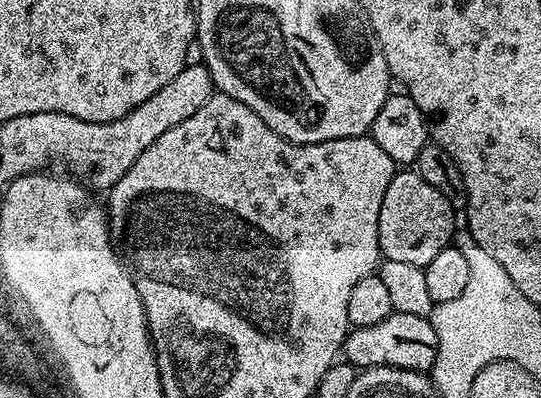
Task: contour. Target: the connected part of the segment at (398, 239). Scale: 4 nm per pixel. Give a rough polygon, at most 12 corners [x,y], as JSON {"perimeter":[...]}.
{"perimeter":[[415,169],[379,208],[379,249],[425,268],[454,242],[455,209]]}

